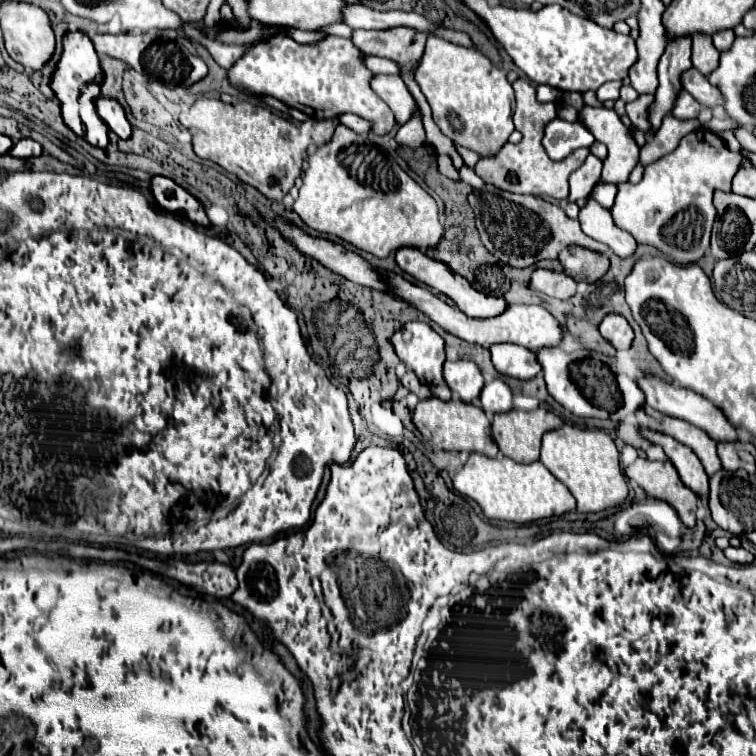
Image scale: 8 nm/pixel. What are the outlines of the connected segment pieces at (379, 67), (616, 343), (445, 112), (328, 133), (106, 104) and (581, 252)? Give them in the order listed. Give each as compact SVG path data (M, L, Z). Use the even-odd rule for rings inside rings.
M367 55L364 57L364 64L368 64L374 74L401 75L399 66L387 58Z
M606 314L600 324L600 334L610 340L616 350L628 350L634 338L630 324L620 314Z
M430 36L420 62L414 68L414 80L422 88L436 126L454 144L476 152L480 158L496 156L514 132L512 100L514 90L506 72L472 48Z
M200 98L186 114L180 114L180 124L192 134L192 148L198 158L216 162L240 182L250 184L266 198L280 202L302 172L304 152L308 146L330 142L339 120L337 117L324 120L308 118L297 126L260 104L246 100L224 104L216 98Z
M98 98L96 100L96 108L100 118L104 120L104 124L122 140L128 140L132 134L132 126L128 124L122 106L116 100L110 98Z
M578 246L568 248L568 252L582 262L580 274L582 274L582 280L586 280L586 282L596 282L600 276L606 274L606 270L610 266L606 254L598 254L598 252L586 250L586 248L578 248Z

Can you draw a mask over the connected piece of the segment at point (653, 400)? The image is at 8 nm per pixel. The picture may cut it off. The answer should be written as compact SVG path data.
M644 374L636 380L640 384L640 390L644 392L646 396L646 404L650 404L652 408L668 414L668 416L674 416L674 418L680 418L680 420L686 420L702 430L706 430L716 442L734 442L738 440L736 436L736 430L734 426L726 420L724 412L716 406L712 406L706 398L702 398L700 394L694 394L692 390L686 390L686 388L678 388L674 384L668 384L666 380L662 380L660 376L654 376L654 374Z

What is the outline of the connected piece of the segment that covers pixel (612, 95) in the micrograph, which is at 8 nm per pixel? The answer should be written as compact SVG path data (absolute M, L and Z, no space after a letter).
M604 82L598 90L596 90L596 96L600 102L606 102L606 100L618 100L618 90L620 90L622 82Z

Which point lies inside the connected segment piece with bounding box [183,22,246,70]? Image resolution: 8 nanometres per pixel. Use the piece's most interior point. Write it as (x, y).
(224, 54)

